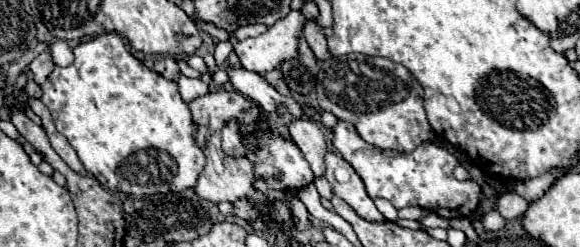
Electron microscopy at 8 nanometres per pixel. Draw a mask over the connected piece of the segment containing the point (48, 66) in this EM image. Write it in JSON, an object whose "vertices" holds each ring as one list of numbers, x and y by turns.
{"vertices":[[43,51,43,53,39,53,39,55,29,63,29,67,31,67,33,75,35,75,35,83,37,83,37,85,43,85,45,79,49,77,49,73,53,71,55,63,51,61,51,55,47,55,47,51]]}

